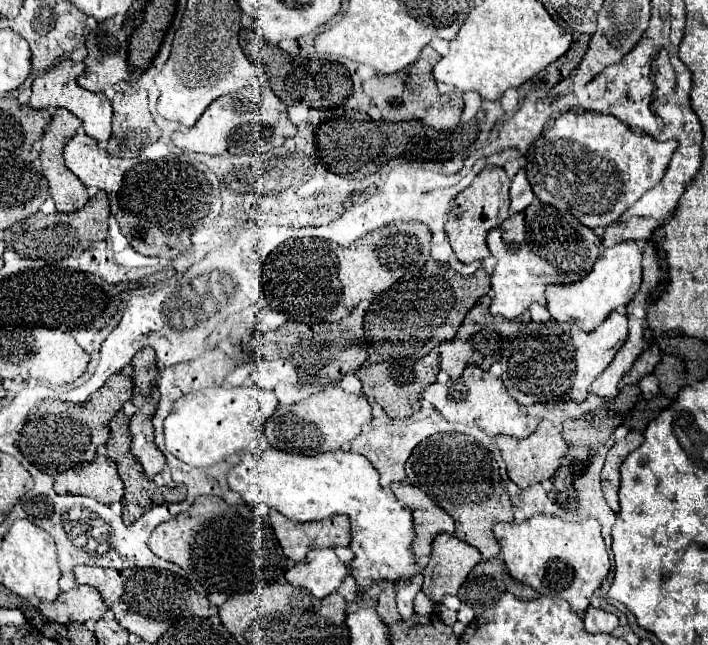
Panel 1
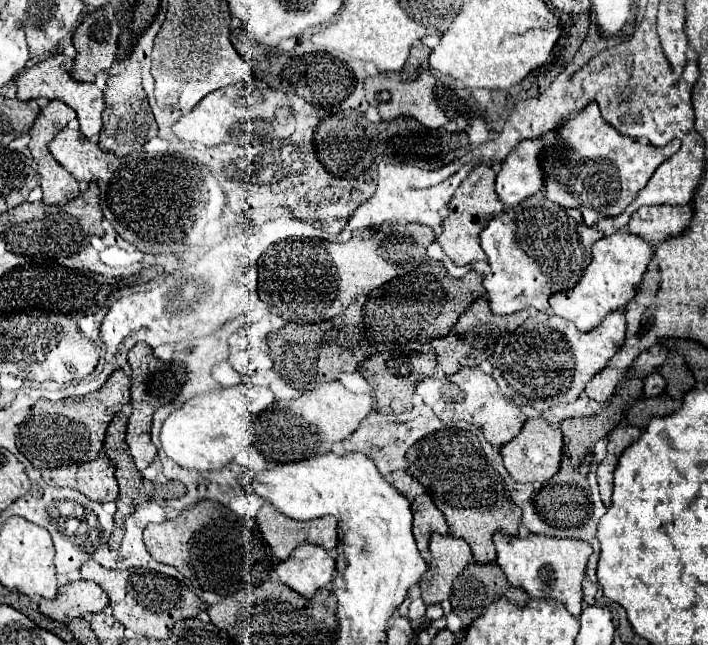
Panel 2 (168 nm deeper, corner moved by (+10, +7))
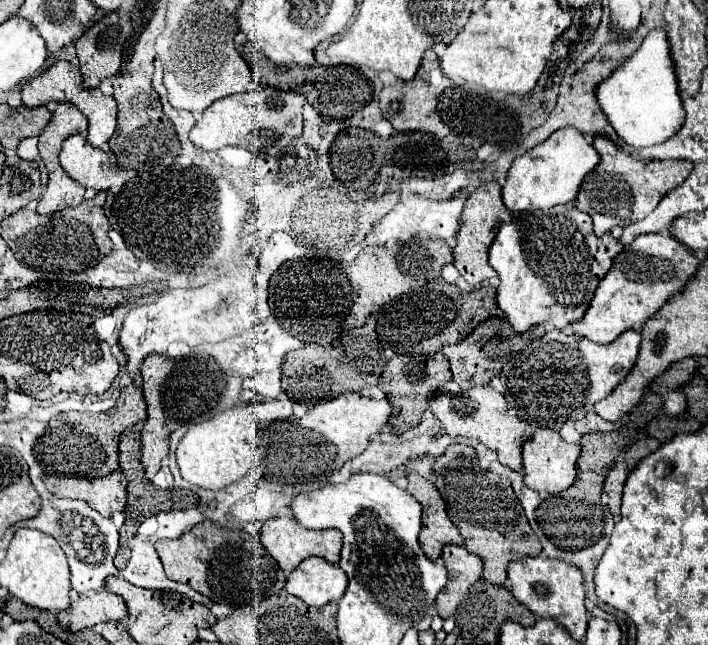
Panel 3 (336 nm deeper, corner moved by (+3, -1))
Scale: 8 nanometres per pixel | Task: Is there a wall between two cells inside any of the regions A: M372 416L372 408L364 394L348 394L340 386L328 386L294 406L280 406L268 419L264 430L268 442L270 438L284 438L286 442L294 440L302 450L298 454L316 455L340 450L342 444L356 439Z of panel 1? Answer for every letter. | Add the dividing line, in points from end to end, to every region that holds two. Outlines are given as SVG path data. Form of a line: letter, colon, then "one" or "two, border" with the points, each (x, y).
A: one

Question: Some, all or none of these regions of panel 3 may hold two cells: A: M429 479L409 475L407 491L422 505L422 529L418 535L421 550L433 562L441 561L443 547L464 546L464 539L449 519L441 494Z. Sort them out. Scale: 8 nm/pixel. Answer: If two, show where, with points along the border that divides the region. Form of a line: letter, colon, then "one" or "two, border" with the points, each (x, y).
A: one

